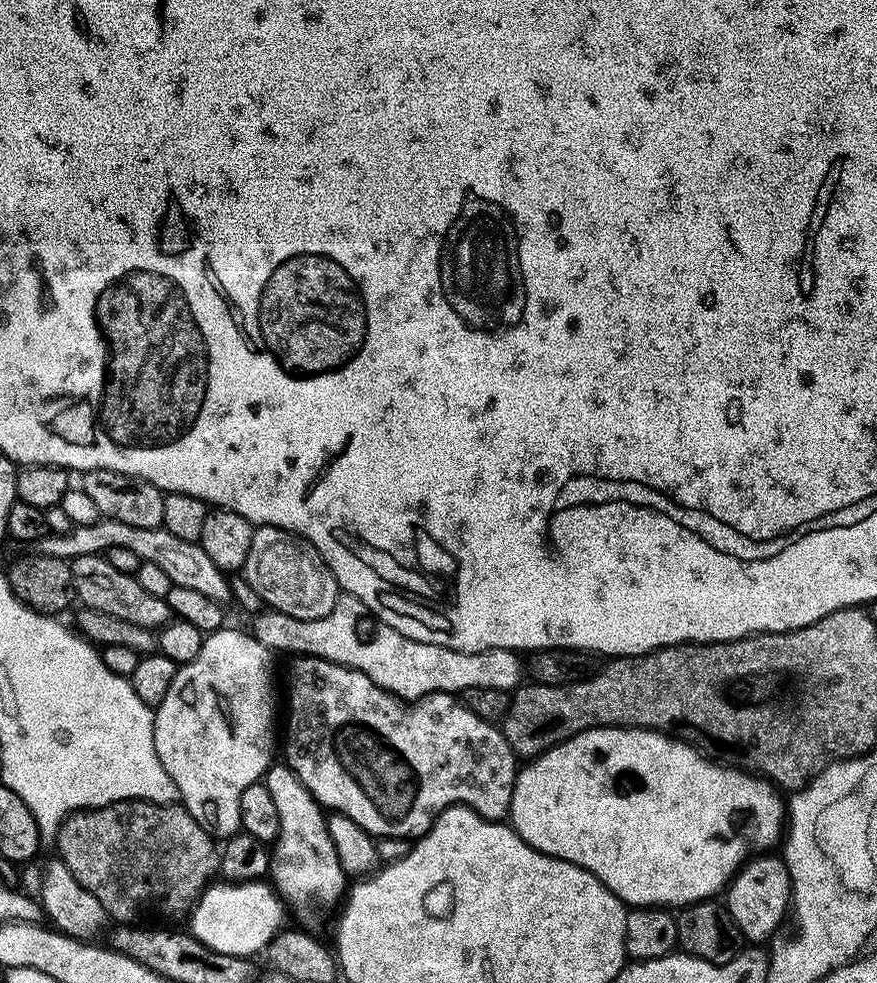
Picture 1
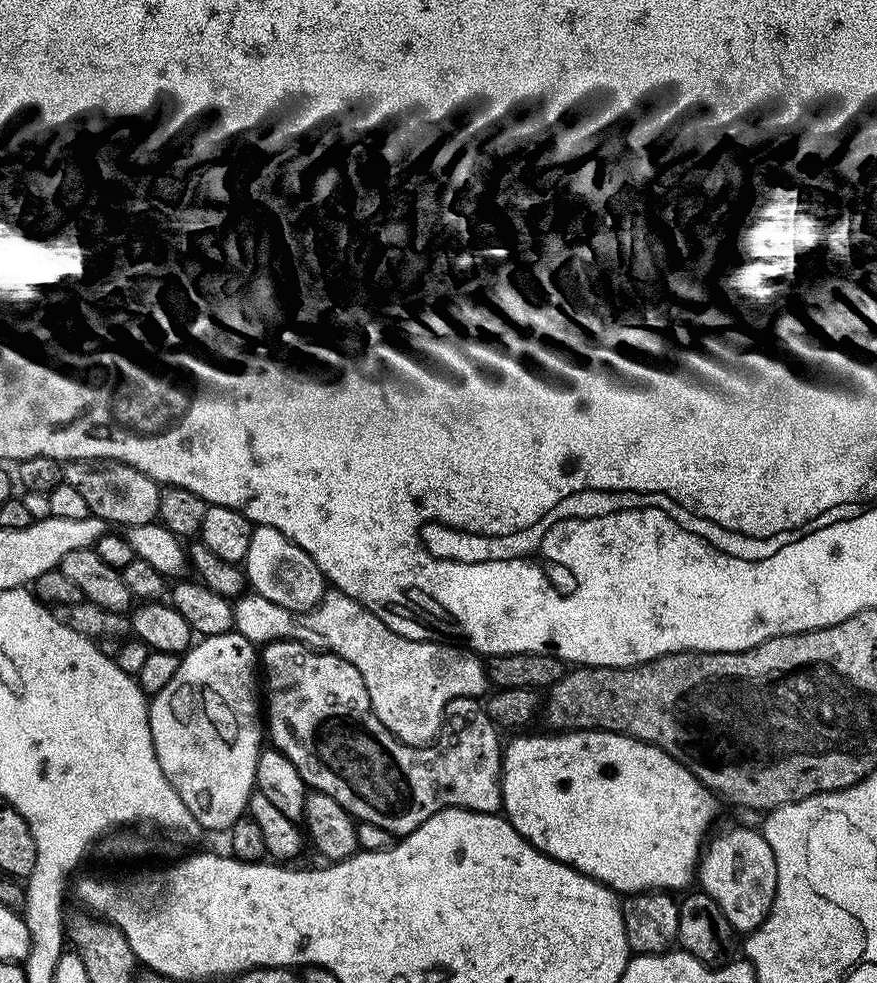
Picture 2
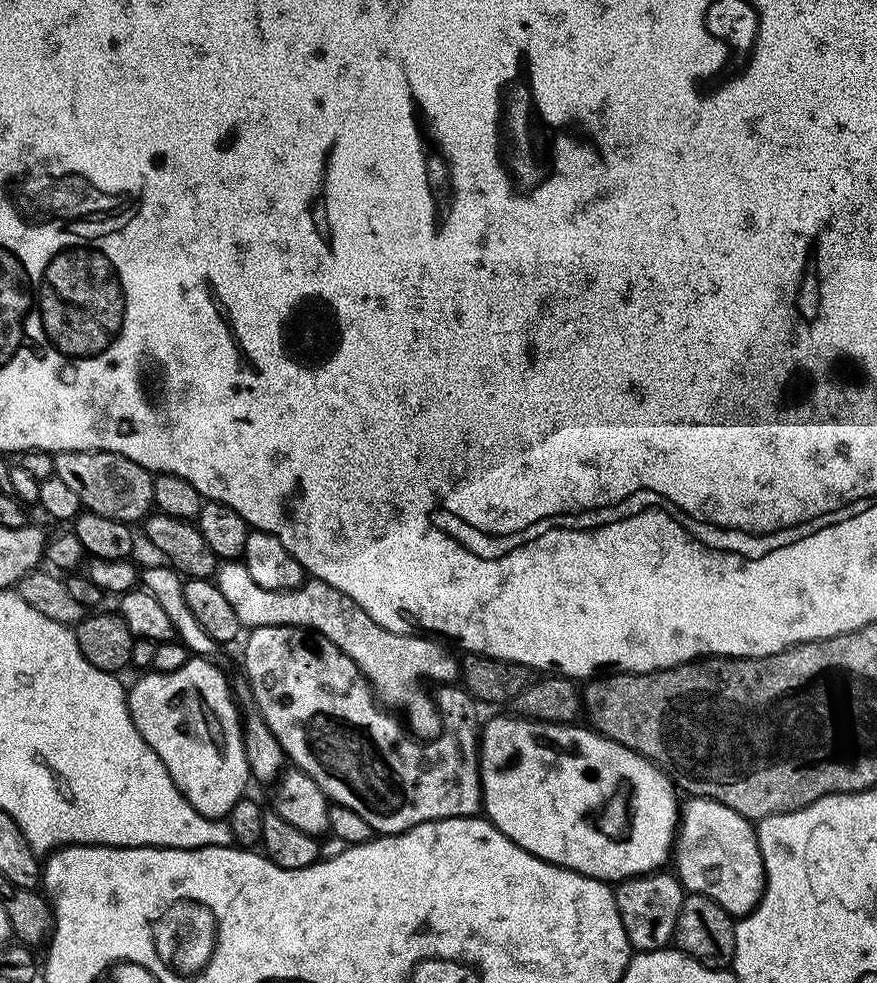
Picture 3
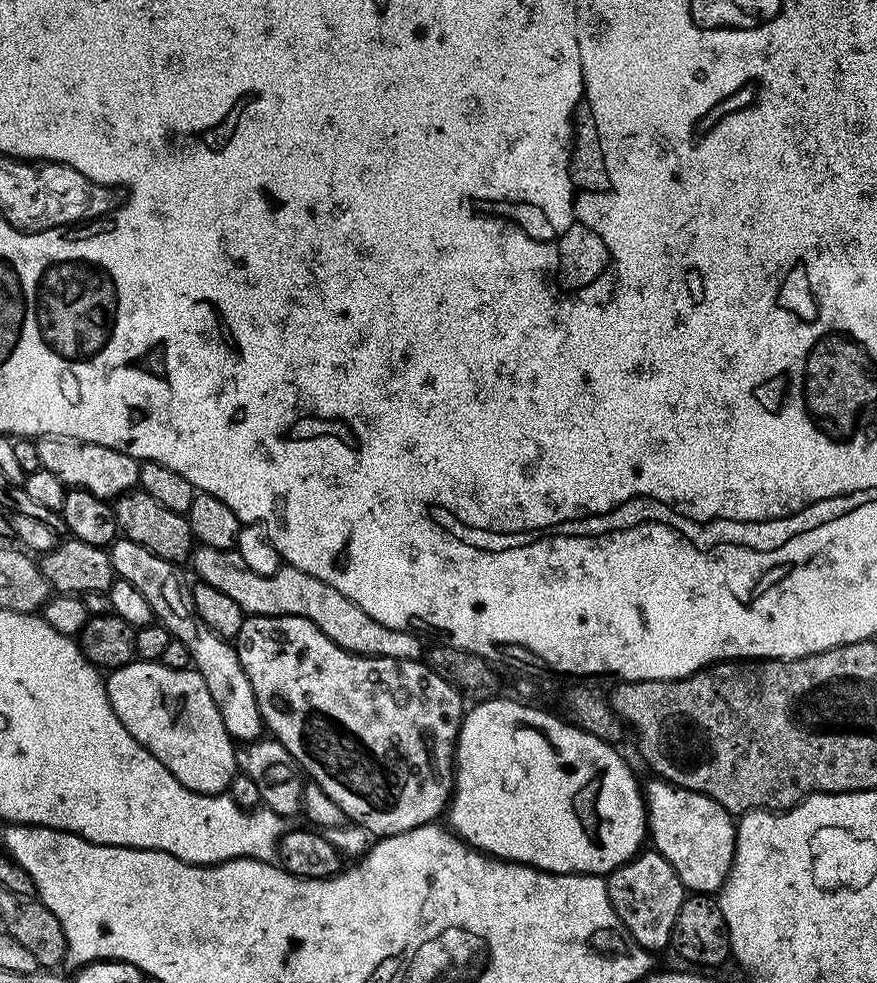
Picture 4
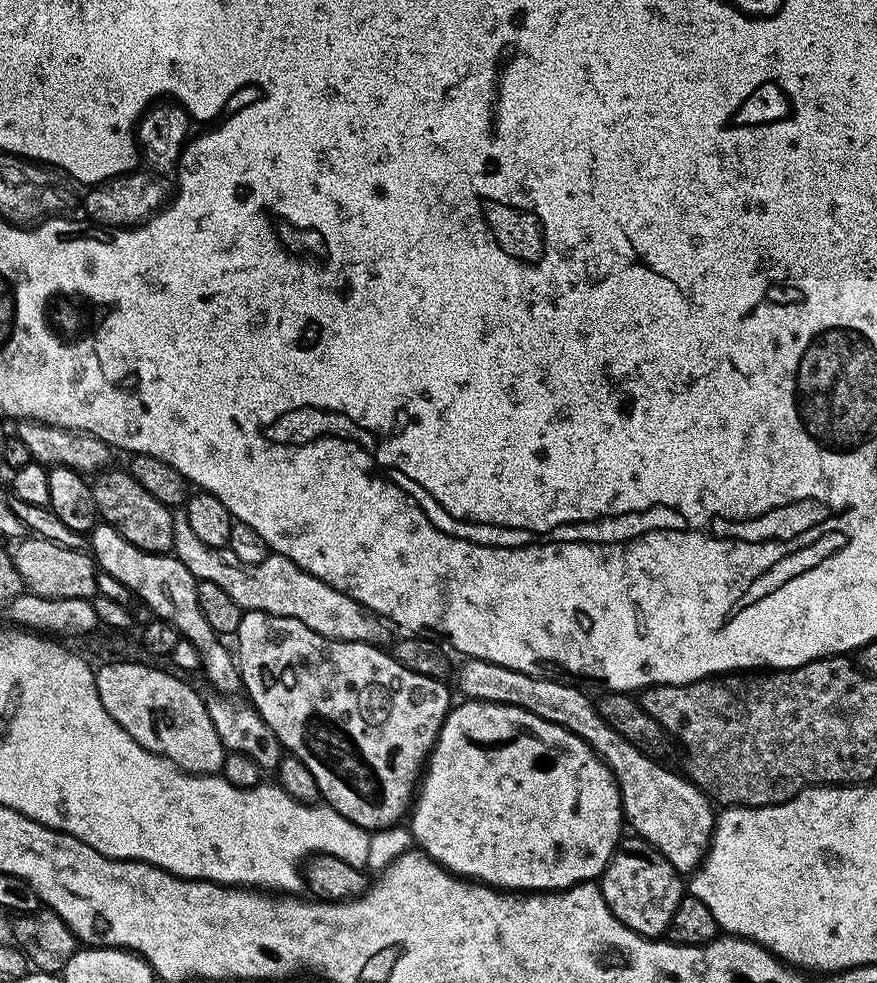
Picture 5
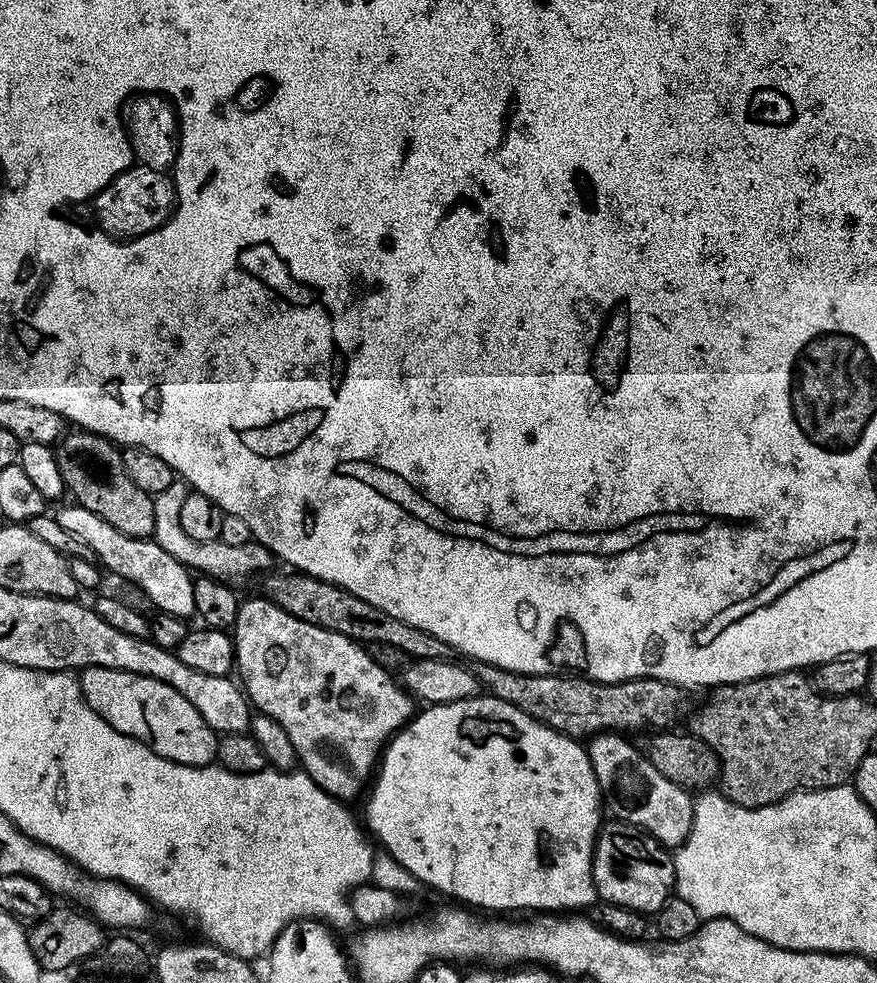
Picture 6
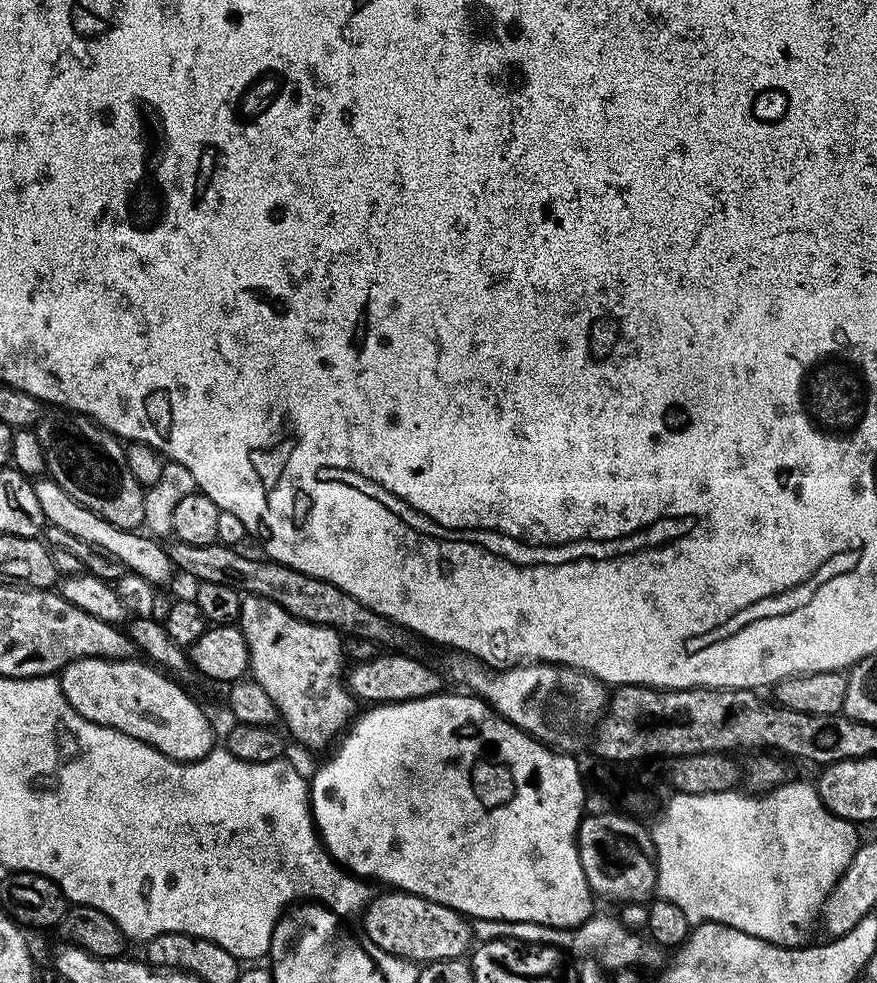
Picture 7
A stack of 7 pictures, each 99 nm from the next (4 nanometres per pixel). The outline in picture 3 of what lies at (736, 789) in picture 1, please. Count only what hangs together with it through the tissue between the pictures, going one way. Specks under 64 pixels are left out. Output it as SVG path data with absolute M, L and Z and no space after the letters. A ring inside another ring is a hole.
M515 714L496 716L489 724L487 721L483 725L478 745L483 815L506 838L510 838L515 844L522 846L522 850L526 850L551 864L557 864L559 868L568 868L572 872L589 876L595 880L619 882L627 880L630 876L642 876L663 869L669 863L670 853L673 851L676 839L676 830L680 822L681 805L678 800L676 804L677 789L667 774L646 757L639 756L634 750L600 735L591 727L580 727L576 724L547 724L537 720L525 720Z

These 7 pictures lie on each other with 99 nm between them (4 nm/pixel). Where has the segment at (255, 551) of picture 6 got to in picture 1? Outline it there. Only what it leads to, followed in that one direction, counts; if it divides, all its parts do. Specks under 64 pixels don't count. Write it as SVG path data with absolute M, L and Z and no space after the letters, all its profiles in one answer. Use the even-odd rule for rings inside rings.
M347 594L338 597L334 610L330 610L326 618L303 620L265 610L255 613L253 620L256 621L250 625L252 635L274 654L292 652L293 657L313 656L353 668L405 702L429 696L432 692L463 694L468 688L493 688L511 693L521 687L526 676L525 665L511 648L459 652L446 646L418 642L386 626L386 622L379 620L361 600Z

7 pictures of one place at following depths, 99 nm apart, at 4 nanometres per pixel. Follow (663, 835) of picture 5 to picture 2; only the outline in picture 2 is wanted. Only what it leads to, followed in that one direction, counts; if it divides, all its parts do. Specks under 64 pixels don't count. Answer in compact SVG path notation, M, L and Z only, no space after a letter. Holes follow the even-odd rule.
M728 828L716 837L707 841L701 860L697 865L696 880L701 891L714 898L726 914L726 920L734 926L738 934L753 932L769 916L774 894L777 892L777 862L774 861L774 850L770 850L770 842L766 842L763 831L752 828Z

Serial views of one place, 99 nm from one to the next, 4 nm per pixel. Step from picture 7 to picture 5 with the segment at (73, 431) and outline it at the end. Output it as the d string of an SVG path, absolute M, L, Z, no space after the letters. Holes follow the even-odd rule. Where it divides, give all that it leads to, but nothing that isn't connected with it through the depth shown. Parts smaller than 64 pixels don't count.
M101 471L91 481L99 519L105 524L114 526L114 530L122 534L126 542L134 542L138 550L171 553L174 542L173 509L158 502L158 498L153 498L143 486L138 486L138 482L134 482L134 478L128 471L112 471Z

